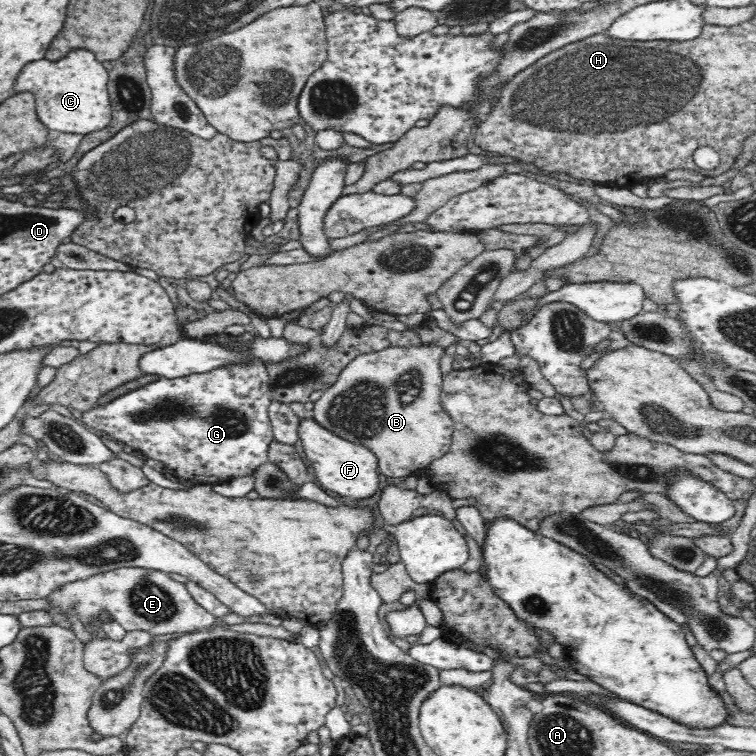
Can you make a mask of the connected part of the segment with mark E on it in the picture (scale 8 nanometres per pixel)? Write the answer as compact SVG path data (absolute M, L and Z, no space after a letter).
M125 567L86 578L84 581L70 582L60 586L52 594L44 596L53 609L66 614L70 609L78 615L82 623L97 622L102 610L124 627L125 631L145 630L152 635L194 633L216 624L216 617L198 605L190 596L184 583L172 580L168 573L158 570Z

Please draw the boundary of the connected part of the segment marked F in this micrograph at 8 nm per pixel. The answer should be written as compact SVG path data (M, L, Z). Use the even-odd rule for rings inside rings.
M302 418L298 424L298 436L303 444L306 458L314 468L320 484L340 496L354 501L370 498L380 492L380 472L376 455L365 446L353 443L322 428L313 418Z

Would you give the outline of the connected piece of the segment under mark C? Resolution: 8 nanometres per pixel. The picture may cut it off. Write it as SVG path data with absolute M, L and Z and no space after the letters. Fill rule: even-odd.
M72 50L66 58L58 62L36 60L26 64L14 88L16 92L36 94L38 118L50 130L86 135L106 128L112 120L106 82L108 72L90 50Z

